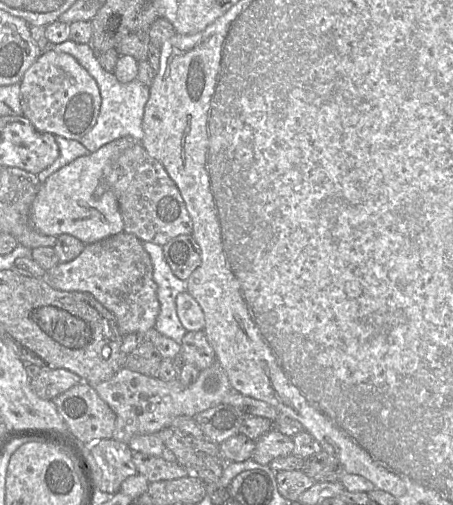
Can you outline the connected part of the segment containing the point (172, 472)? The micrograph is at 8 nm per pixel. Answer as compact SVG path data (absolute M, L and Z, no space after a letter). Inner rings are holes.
M133 452L133 462L138 474L143 475L149 483L180 479L192 473L178 462L169 462L141 452Z

